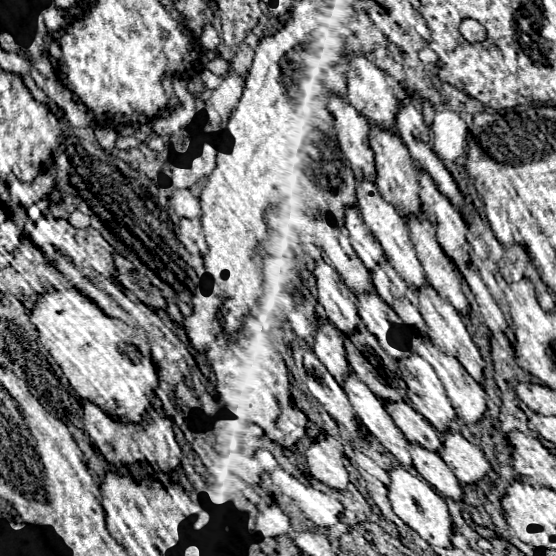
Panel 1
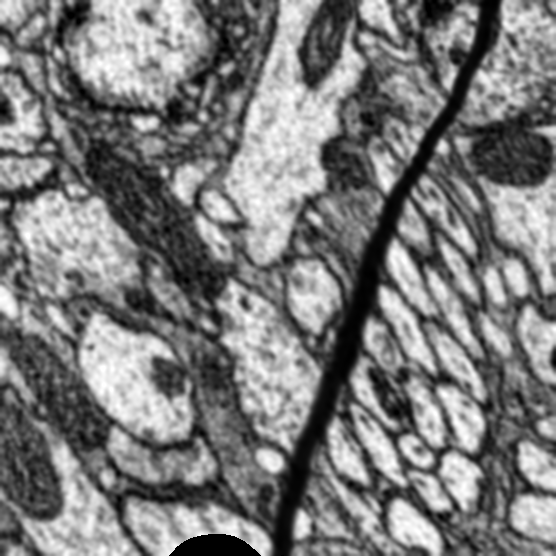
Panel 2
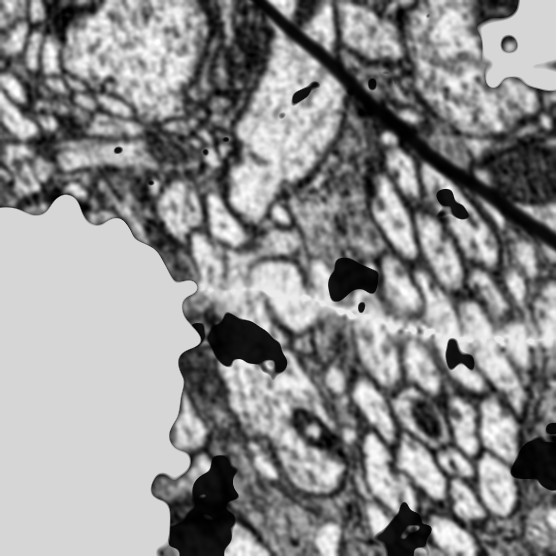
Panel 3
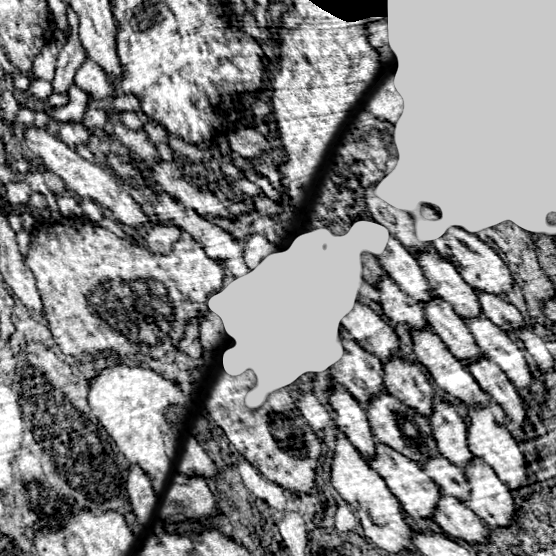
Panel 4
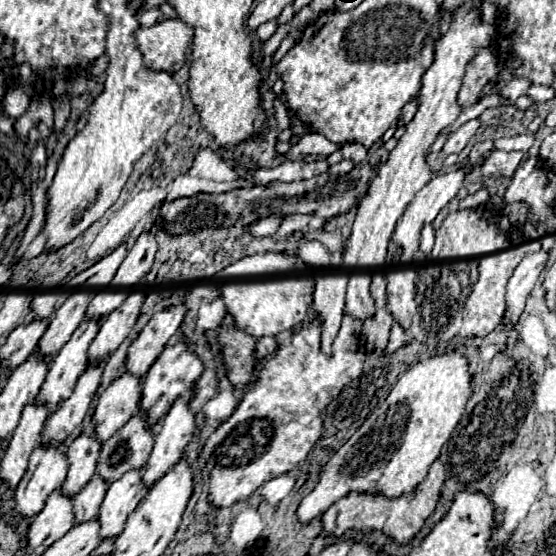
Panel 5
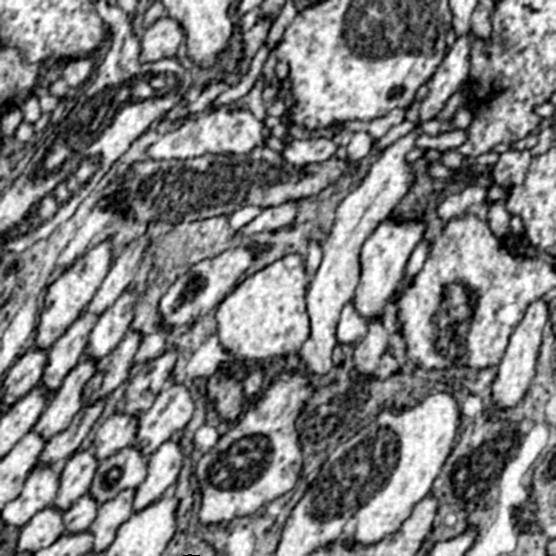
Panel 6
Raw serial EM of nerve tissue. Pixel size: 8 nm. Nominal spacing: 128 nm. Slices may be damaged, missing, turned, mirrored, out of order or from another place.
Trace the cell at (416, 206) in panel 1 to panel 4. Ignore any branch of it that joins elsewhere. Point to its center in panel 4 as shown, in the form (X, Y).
(449, 287)

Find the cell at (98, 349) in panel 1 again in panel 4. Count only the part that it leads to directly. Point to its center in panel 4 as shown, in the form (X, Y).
(155, 424)

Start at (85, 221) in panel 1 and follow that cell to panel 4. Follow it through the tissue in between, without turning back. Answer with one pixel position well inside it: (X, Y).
(92, 211)

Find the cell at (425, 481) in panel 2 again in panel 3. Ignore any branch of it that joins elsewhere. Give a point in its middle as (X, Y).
(466, 505)

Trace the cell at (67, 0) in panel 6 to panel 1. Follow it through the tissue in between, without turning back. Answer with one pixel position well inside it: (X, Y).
(548, 44)

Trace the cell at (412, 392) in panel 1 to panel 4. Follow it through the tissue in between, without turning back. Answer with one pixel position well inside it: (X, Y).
(450, 431)

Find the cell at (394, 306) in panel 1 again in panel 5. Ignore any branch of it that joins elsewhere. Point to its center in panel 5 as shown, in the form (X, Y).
(69, 413)

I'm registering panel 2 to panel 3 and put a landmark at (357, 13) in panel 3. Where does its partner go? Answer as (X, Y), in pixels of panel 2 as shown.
(386, 11)

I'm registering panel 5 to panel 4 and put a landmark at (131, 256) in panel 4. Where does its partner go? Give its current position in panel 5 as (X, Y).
(443, 242)

